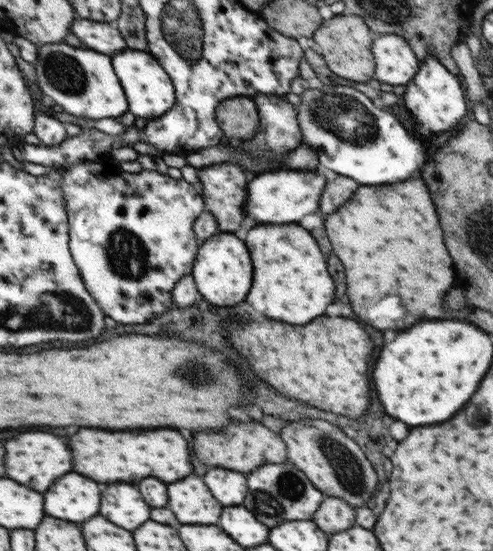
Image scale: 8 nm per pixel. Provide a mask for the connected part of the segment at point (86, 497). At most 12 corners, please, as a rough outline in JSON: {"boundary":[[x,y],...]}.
{"boundary":[[62,475],[46,515],[82,523],[98,513],[98,483]]}

